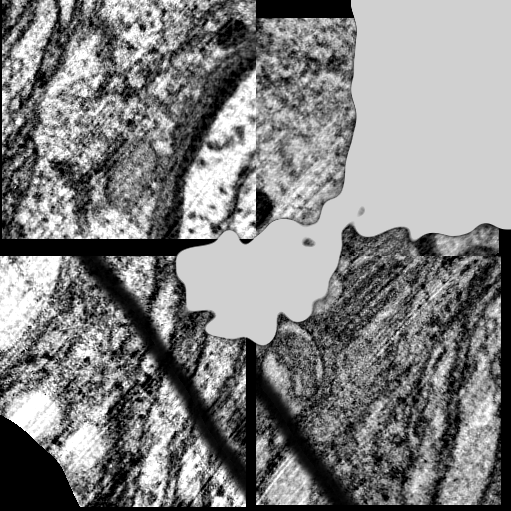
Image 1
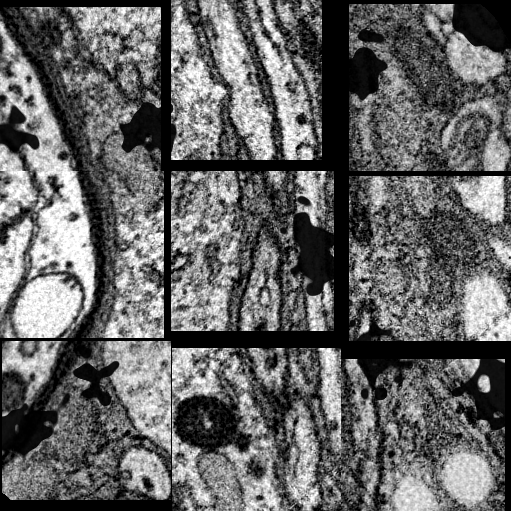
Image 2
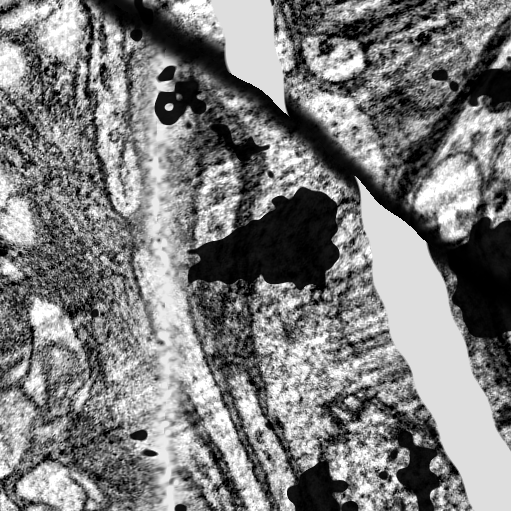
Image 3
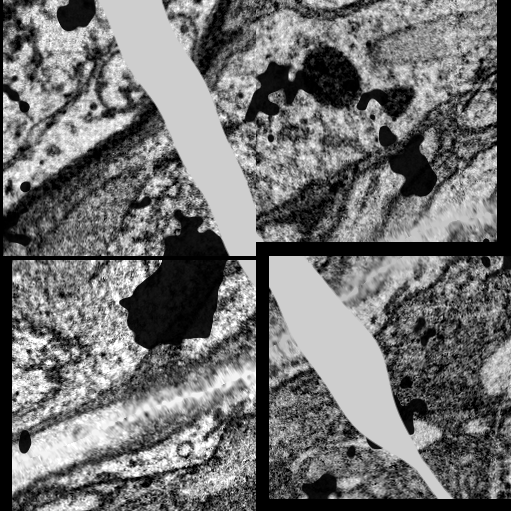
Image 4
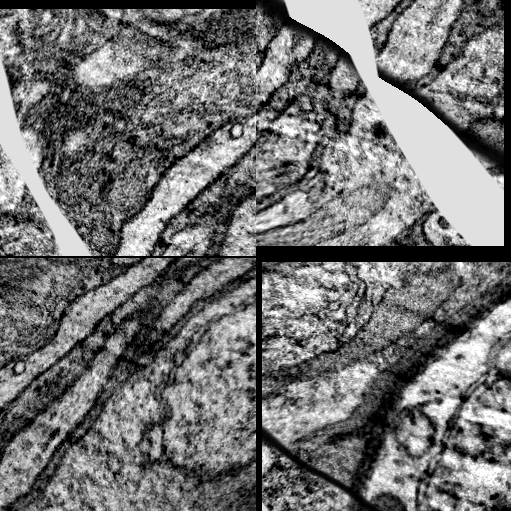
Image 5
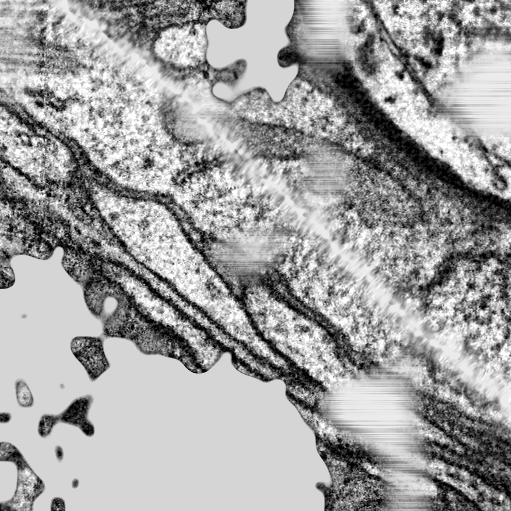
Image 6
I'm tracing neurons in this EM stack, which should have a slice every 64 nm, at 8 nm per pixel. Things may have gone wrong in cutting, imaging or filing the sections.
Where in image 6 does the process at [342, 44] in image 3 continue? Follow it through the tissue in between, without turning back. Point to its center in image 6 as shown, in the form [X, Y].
[188, 45]

